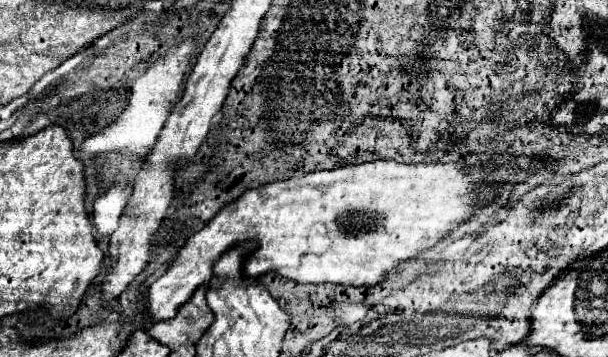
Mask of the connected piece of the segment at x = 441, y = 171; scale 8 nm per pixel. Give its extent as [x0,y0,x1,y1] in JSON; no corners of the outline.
[138,160,496,322]

